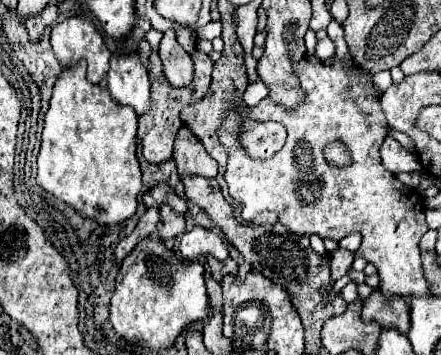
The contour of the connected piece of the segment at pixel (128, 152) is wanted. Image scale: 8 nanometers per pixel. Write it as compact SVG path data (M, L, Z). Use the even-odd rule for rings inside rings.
M86 61L76 67L64 69L56 81L50 109L46 113L42 147L38 153L38 177L36 183L52 197L64 201L82 217L94 219L100 225L118 225L136 213L138 195L142 193L140 165L136 159L136 127L138 115L132 107L118 107L106 89L92 85L86 79Z

